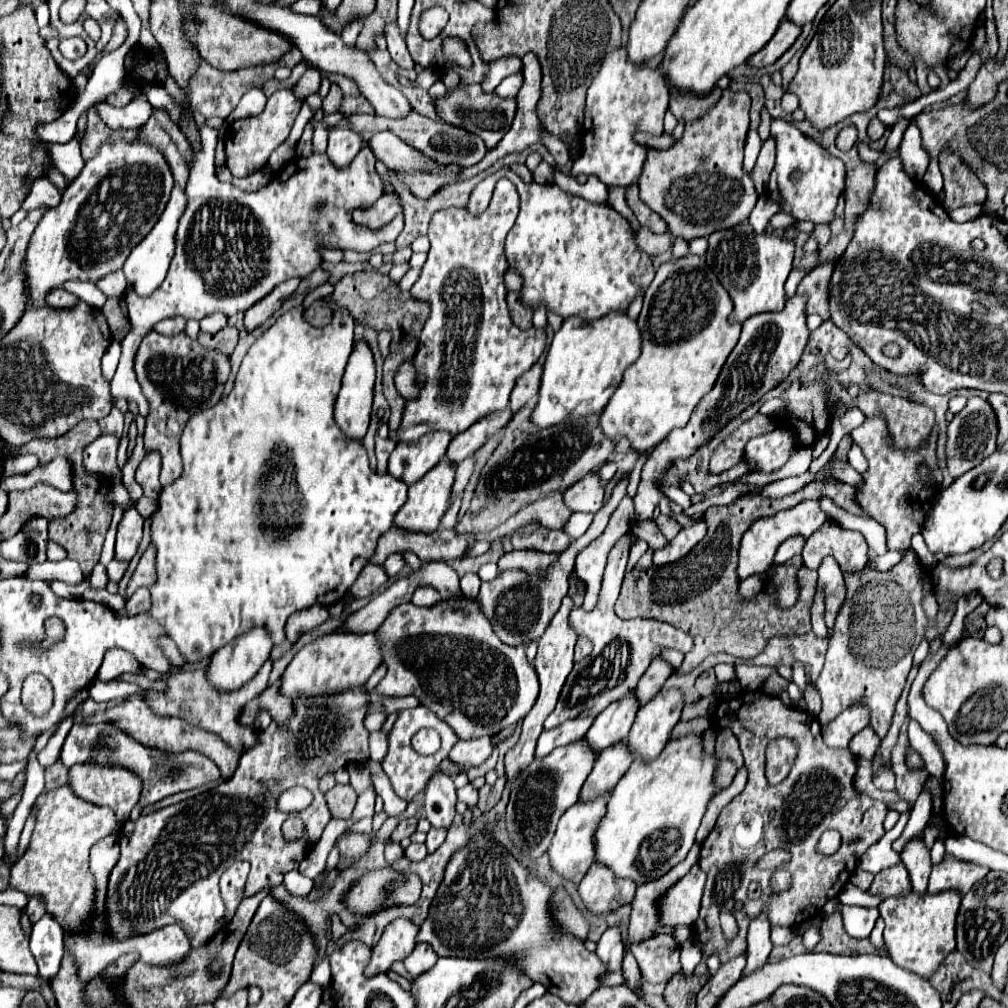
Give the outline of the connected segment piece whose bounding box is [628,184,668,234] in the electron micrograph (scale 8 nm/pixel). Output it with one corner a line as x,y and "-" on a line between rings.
638,184
628,186
628,202
634,208
634,214
636,214
636,218
640,220
642,226
650,228
654,234
664,234
668,230
668,224
660,218
660,214
650,210
650,206
640,200
640,196
638,196

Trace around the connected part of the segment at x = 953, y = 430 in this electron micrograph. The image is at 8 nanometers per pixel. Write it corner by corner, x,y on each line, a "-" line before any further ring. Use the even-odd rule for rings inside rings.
970,396
964,410
960,410
946,428
946,466
952,478
966,474
968,470
976,468
984,458
988,458
996,450
996,436
998,420
994,408
990,406
988,400

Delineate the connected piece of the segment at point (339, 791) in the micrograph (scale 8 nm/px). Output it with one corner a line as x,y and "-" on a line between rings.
336,784
332,790
326,792
326,800
330,804
330,812
334,818
348,818
356,806
358,794
350,784

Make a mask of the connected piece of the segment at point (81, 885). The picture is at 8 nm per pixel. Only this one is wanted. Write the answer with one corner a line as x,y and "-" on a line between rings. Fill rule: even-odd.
58,786
54,790
42,792
34,802
34,816
36,816
36,826
34,826
28,850
12,866
10,888
26,892
30,896
42,894
46,898
46,910
58,918
64,930
72,930
72,926
76,926
76,922
80,922
80,918
84,918
84,914
92,910
92,874
88,870
90,848
100,838
112,834
118,826
118,820
112,814
112,810
94,806
76,798
68,786

